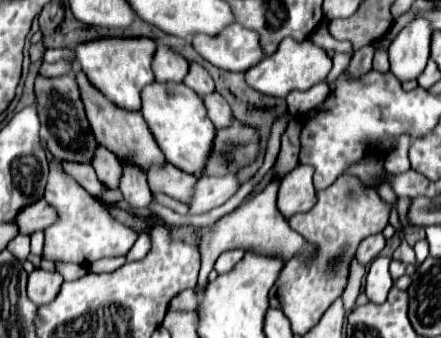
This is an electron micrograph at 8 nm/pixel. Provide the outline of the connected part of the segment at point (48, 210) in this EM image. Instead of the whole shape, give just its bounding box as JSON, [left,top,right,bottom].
[16,199,58,235]

